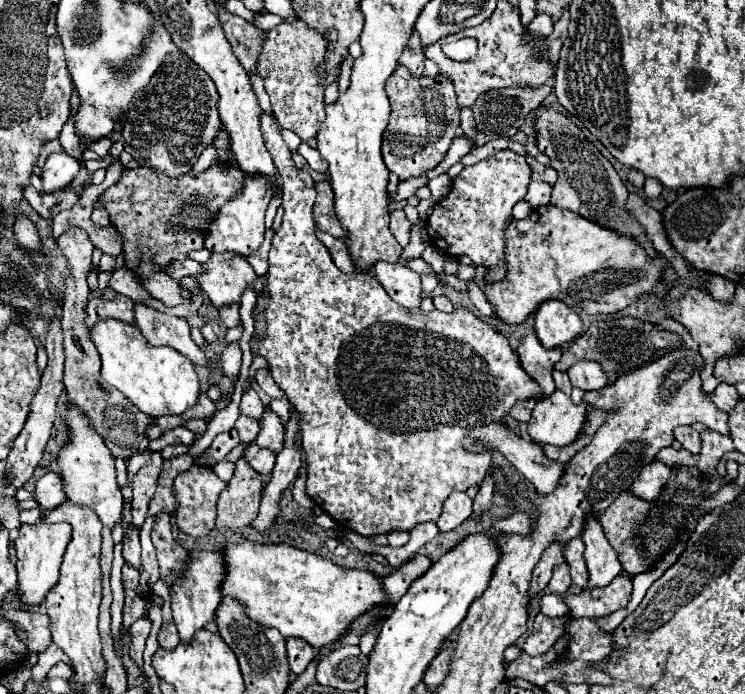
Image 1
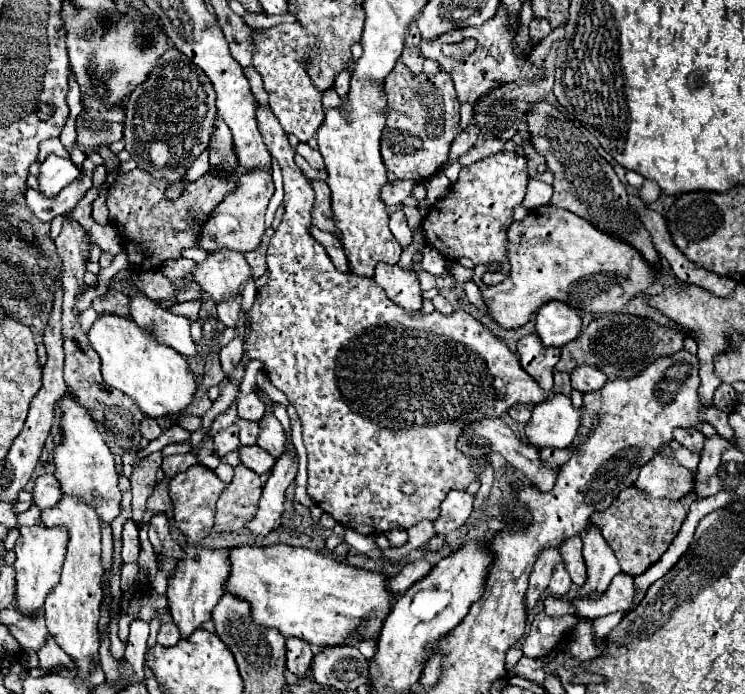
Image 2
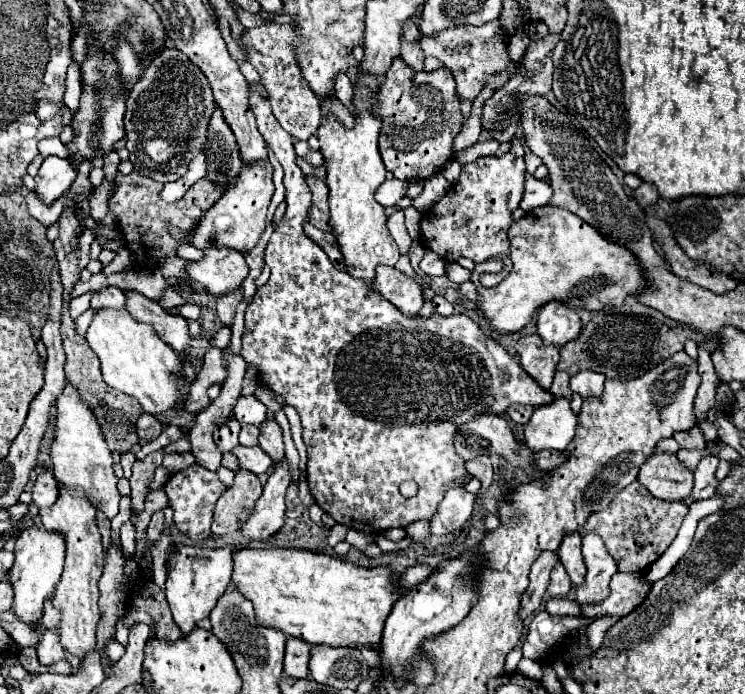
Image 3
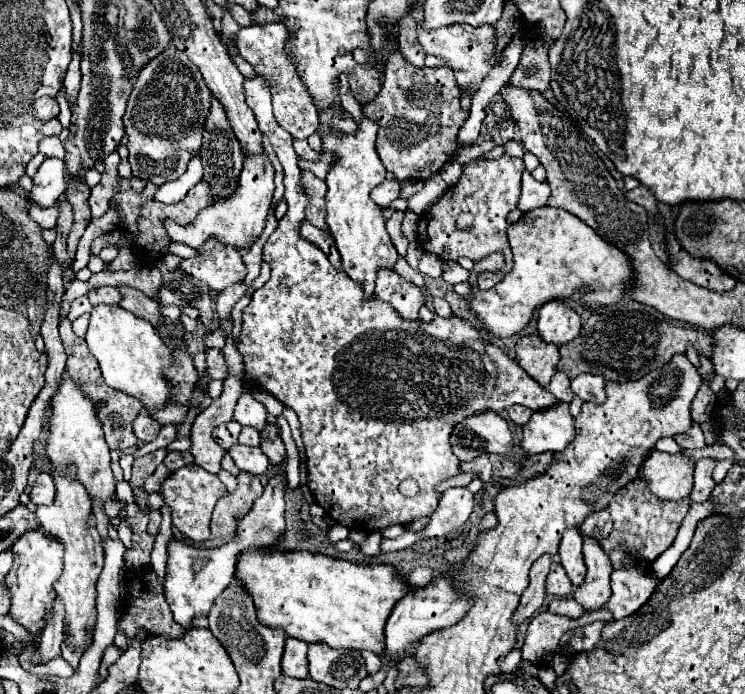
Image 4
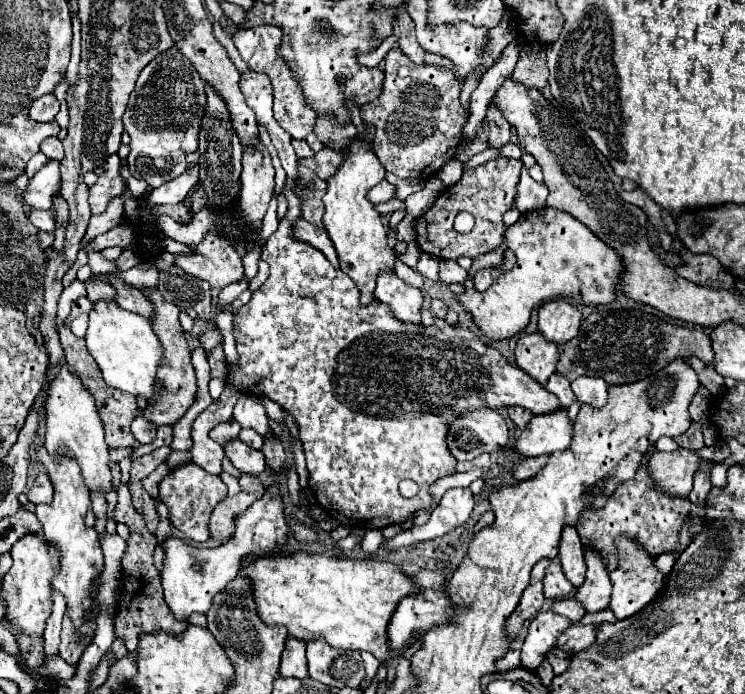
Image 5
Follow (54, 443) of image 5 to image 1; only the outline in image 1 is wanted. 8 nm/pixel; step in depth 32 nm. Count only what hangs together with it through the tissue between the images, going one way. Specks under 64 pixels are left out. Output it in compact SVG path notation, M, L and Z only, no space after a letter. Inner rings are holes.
M68 404L68 414L66 414L66 426L70 430L70 442L60 448L58 452L58 474L64 480L64 492L74 504L82 504L92 508L100 522L108 528L114 528L116 520L122 514L122 492L116 484L116 468L114 468L114 456L106 448L102 436L92 428L90 420L76 408L74 404Z

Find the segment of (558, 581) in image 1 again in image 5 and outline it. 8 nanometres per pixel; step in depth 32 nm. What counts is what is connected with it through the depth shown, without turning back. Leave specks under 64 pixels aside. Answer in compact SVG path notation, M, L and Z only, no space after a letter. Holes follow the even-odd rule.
M558 560L550 562L550 566L546 568L542 584L544 584L544 598L550 598L550 600L566 598L566 596L570 596L574 592L574 586L564 576Z

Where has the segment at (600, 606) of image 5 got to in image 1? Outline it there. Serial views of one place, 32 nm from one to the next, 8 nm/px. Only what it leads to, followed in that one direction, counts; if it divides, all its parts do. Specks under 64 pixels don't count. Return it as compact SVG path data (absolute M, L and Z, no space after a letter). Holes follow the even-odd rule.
M594 516L586 518L586 526L580 538L586 544L584 560L586 560L588 576L590 576L586 588L604 588L604 584L610 584L612 578L622 572L618 556L608 544L604 530L600 528Z

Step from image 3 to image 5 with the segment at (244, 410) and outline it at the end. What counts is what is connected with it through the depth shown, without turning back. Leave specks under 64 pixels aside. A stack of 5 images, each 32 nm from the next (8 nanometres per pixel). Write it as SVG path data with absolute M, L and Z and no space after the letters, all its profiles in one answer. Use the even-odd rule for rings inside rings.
M240 396L238 404L234 406L234 420L242 428L250 426L264 438L268 438L268 434L270 434L270 420L264 412L264 406L254 396Z

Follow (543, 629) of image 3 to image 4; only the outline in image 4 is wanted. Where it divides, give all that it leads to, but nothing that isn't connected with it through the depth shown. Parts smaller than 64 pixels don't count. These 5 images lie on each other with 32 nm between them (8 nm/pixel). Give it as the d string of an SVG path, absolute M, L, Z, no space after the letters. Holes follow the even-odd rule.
M600 610L600 612L586 612L582 618L572 620L566 616L554 616L552 612L540 612L538 616L534 616L534 620L528 626L528 634L522 646L522 660L530 664L540 664L546 654L558 648L560 636L564 632L578 626L592 624L596 620L612 622L614 616L608 610Z

